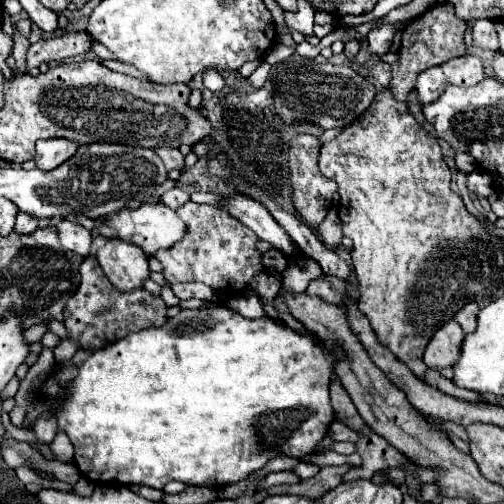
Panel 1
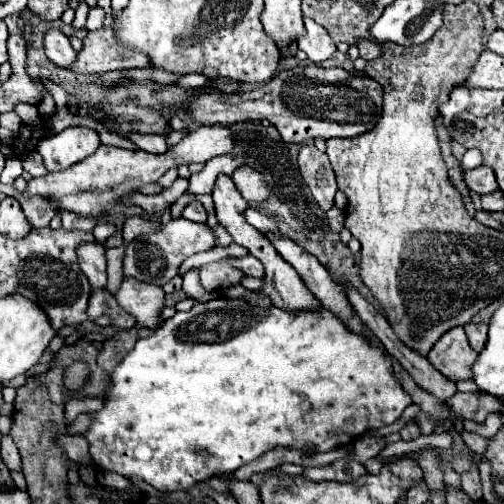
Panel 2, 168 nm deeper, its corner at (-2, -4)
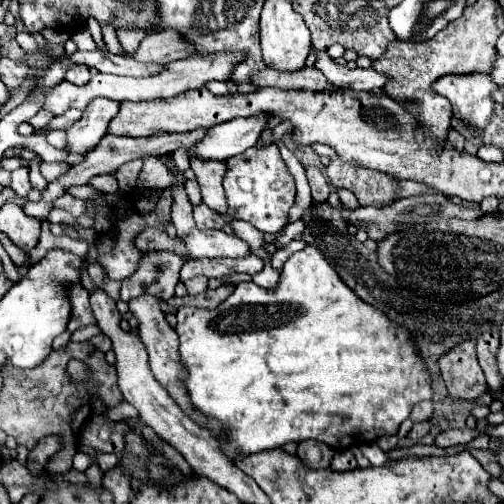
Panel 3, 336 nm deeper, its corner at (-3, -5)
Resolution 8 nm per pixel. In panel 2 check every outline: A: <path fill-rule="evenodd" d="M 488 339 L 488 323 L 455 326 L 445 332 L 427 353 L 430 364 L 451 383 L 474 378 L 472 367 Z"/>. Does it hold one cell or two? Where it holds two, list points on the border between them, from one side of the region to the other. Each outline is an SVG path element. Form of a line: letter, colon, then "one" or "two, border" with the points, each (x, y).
A: two, border (462, 326), (468, 344), (477, 353)

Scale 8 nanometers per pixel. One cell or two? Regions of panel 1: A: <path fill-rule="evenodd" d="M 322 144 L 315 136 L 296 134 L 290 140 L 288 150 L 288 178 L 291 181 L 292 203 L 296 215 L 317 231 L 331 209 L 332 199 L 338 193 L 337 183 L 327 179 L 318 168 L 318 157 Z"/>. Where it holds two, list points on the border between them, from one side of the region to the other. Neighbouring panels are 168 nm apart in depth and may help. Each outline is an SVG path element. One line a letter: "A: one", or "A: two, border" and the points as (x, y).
A: one

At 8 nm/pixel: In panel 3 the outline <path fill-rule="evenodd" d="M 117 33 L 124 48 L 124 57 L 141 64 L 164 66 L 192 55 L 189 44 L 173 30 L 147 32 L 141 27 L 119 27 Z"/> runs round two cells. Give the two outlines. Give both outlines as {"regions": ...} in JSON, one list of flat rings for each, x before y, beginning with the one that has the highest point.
{"regions":[[[119,27,117,28,118,39,121,45,127,52,133,52,137,49,140,42,142,42,143,37,147,33,141,27]],[[173,30,147,32,133,52,124,49,124,57,132,58,141,64,167,65,179,59,191,57,192,51,189,46]]]}

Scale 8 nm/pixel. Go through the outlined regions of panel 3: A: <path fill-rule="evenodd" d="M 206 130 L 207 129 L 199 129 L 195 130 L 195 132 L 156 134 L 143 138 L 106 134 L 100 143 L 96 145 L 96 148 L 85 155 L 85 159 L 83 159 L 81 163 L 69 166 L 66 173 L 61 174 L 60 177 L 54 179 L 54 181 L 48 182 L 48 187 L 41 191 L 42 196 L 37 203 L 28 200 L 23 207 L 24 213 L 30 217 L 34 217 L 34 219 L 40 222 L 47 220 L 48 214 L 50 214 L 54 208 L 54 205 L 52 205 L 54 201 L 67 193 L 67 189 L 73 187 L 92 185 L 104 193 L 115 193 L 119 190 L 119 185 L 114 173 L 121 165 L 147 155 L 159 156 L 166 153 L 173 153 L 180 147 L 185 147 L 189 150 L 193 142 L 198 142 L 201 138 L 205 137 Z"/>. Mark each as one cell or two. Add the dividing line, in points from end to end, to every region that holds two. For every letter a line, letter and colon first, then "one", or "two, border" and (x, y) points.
A: two, border (113, 174), (103, 173), (94, 176), (88, 182), (89, 184)

